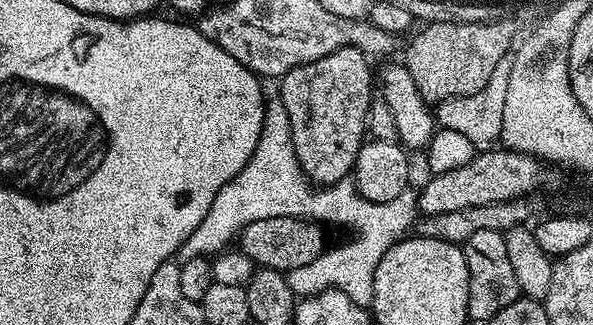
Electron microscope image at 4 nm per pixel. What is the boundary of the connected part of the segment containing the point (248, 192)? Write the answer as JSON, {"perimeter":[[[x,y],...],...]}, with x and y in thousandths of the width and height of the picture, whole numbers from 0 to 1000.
{"perimeter":[[[469,305],[452,308],[444,342],[440,428],[433,428],[433,452],[420,502],[413,502],[403,535],[379,563],[373,588],[366,588],[366,612],[359,612],[359,637],[352,637],[346,674],[339,674],[332,711],[325,711],[325,723],[305,748],[300,800],[310,806],[334,791],[354,794],[378,775],[388,757],[383,751],[388,742],[391,751],[410,702],[420,686],[433,686],[433,674],[509,668],[553,695],[587,692],[599,705],[594,742],[567,766],[546,763],[545,782],[528,797],[528,809],[514,809],[514,822],[501,822],[492,840],[482,843],[484,868],[504,920],[546,902],[551,889],[567,889],[589,908],[595,932],[624,942],[632,815],[642,809],[649,772],[663,763],[668,742],[678,742],[688,726],[708,665],[705,591],[678,594],[669,600],[669,612],[656,612],[656,625],[629,625],[599,585],[599,560],[592,551],[526,585],[518,578],[524,575],[494,465],[481,317]]]}

